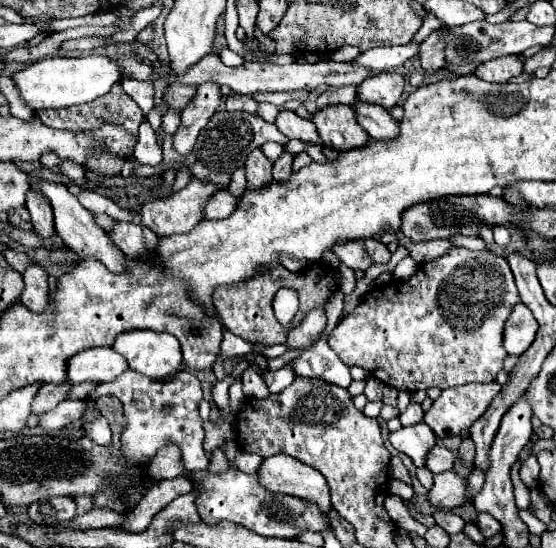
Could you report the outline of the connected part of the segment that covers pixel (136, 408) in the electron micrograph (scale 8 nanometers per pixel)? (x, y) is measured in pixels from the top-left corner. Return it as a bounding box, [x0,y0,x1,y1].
[94,368,208,472]

